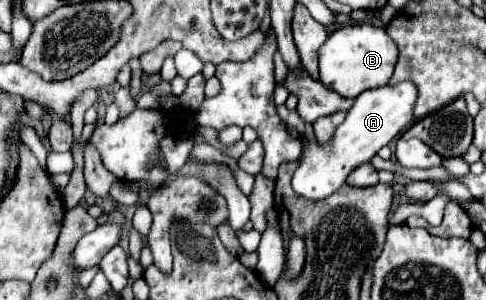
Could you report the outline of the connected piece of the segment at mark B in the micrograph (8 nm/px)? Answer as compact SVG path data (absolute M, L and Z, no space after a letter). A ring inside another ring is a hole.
M355 23L335 29L319 49L321 83L343 97L357 97L359 93L389 83L397 59L397 47L383 27L369 23Z

